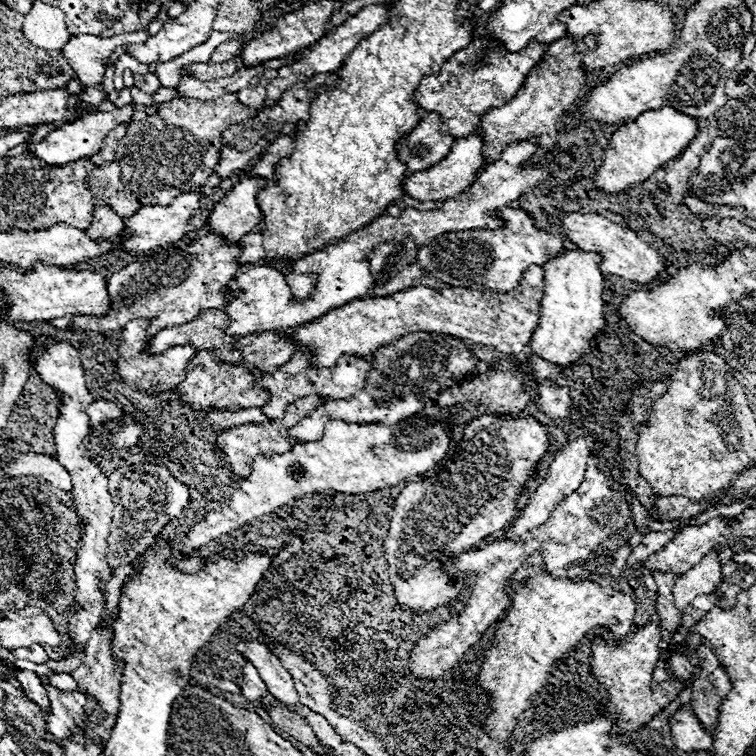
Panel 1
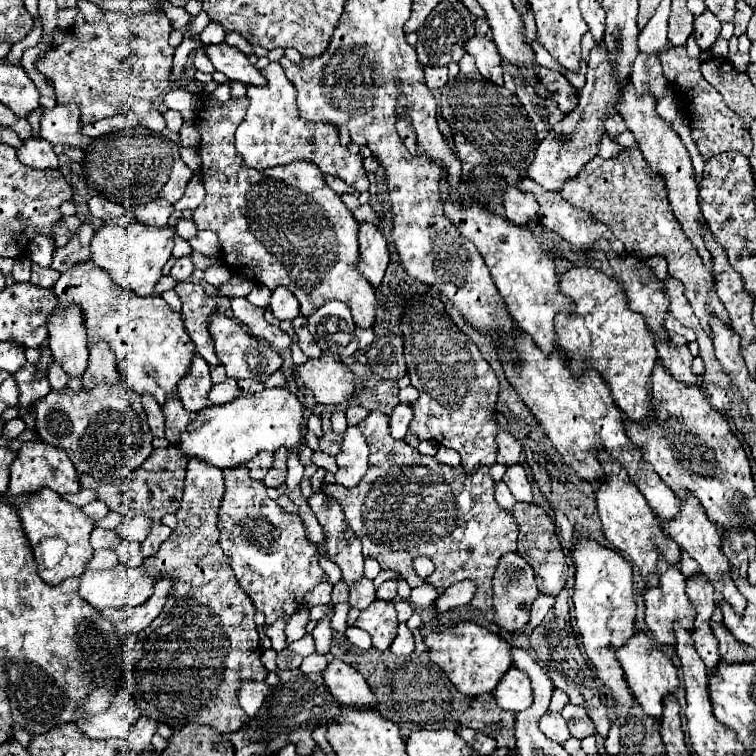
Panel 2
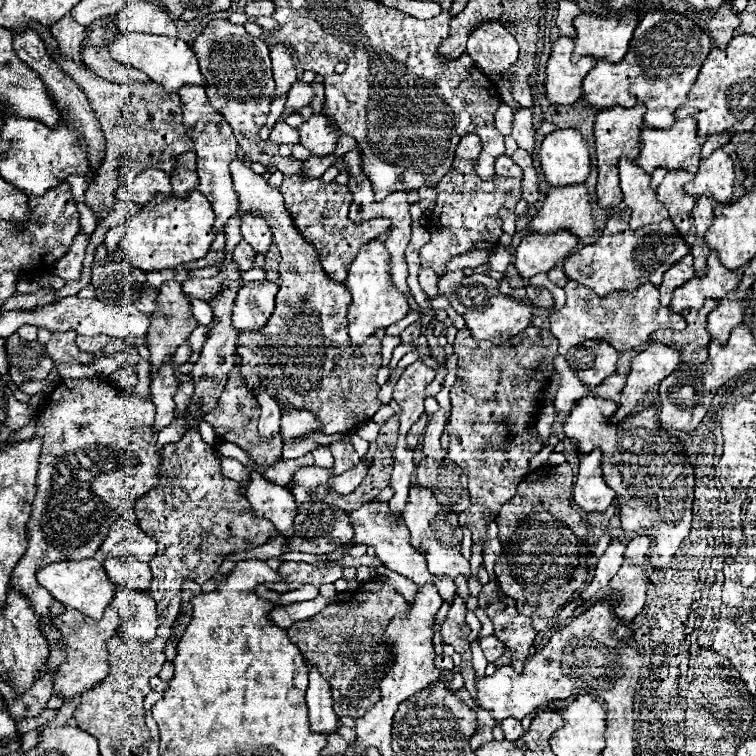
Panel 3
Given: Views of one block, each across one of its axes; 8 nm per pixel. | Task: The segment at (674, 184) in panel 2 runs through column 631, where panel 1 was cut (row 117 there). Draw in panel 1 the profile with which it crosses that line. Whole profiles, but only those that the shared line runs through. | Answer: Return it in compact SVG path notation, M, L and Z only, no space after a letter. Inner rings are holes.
M130 104L122 106L122 108L116 108L112 112L88 114L84 118L76 120L76 122L64 124L62 128L50 132L42 142L28 144L26 152L36 156L44 164L66 164L66 162L72 162L72 160L78 160L78 158L84 158L84 156L94 156L94 154L100 152L102 140L106 138L106 134L110 130L114 130L118 124L122 124L122 122L132 122L132 114L134 114L134 108Z

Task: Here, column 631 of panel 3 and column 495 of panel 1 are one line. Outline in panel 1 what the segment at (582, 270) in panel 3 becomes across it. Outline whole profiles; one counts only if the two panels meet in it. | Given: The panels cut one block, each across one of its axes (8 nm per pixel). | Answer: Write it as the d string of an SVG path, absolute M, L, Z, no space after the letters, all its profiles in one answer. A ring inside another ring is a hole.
M502 208L496 212L504 222L496 230L478 230L478 232L446 232L438 236L432 244L418 250L416 262L436 280L448 286L460 288L490 288L498 292L510 292L518 286L522 272L528 266L544 266L548 260L556 258L562 252L560 236L548 234L534 226L532 216L522 210Z

